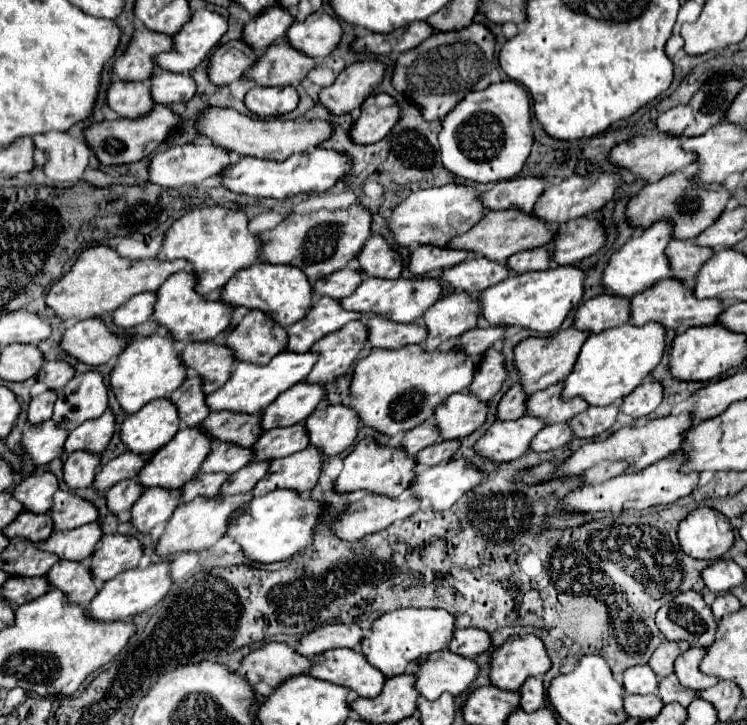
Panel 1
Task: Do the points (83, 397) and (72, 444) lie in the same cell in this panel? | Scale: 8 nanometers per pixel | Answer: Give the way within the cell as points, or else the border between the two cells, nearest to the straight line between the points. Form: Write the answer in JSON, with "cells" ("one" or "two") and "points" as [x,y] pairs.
{"cells":"two","points":[[70,431],[78,428],[87,420],[99,418],[108,408]]}

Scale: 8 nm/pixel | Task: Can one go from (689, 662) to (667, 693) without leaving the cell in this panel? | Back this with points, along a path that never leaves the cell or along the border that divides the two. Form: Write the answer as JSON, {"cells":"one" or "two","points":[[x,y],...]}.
{"cells":"two","points":[[674,673],[675,676],[677,676],[677,678],[679,679],[679,682],[685,688],[691,689],[693,690],[693,692],[696,692],[697,694]]}

